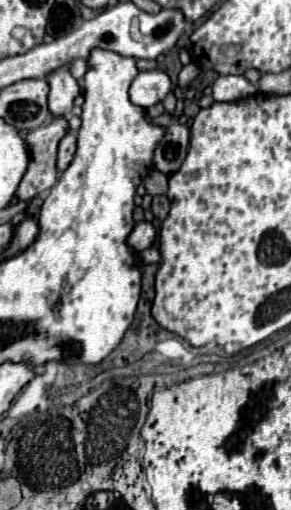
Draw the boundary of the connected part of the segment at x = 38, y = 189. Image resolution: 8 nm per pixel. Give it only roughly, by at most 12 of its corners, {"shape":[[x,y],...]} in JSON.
{"shape":[[66,118],[30,130],[24,144],[30,164],[16,190],[30,200],[58,178],[56,150],[68,132]]}

